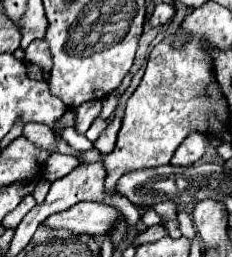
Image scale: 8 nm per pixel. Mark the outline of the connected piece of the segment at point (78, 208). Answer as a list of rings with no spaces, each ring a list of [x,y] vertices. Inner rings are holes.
[[[77,203],[61,213],[47,217],[41,225],[49,229],[69,229],[85,235],[105,235],[123,215],[109,205],[101,203]]]

